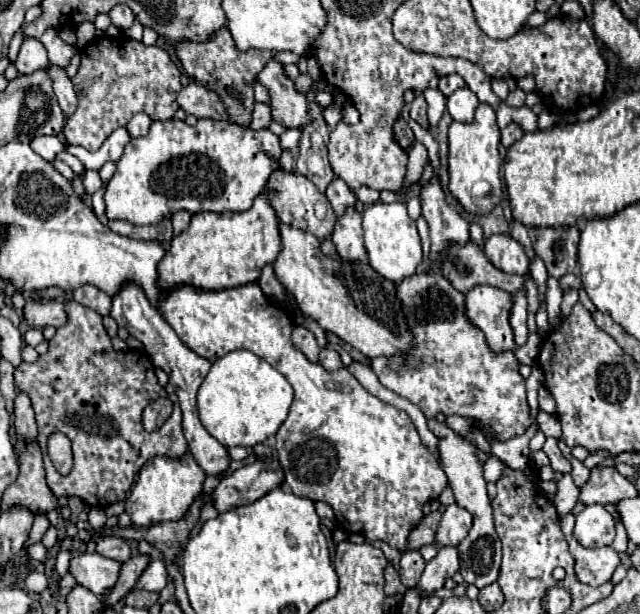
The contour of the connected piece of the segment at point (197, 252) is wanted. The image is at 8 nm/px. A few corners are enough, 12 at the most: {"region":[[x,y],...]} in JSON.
{"region":[[260,193],[244,213],[192,215],[158,289],[254,283],[280,251]]}

